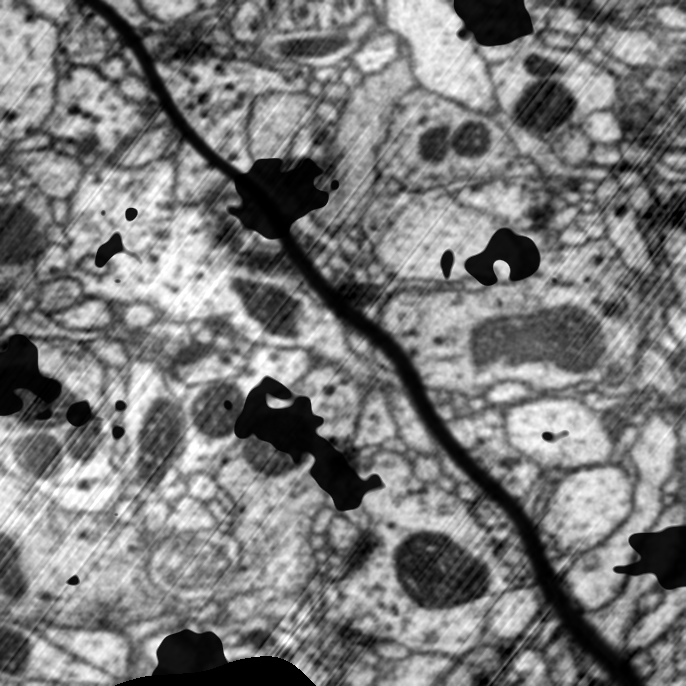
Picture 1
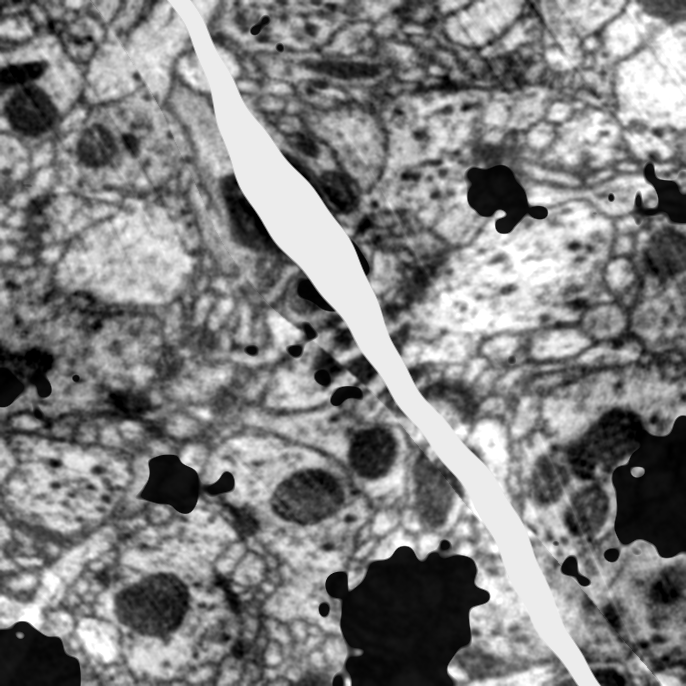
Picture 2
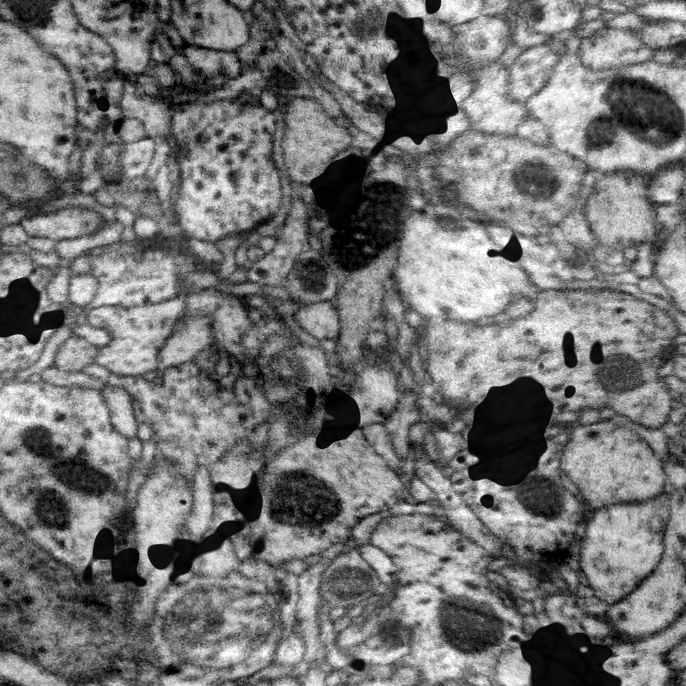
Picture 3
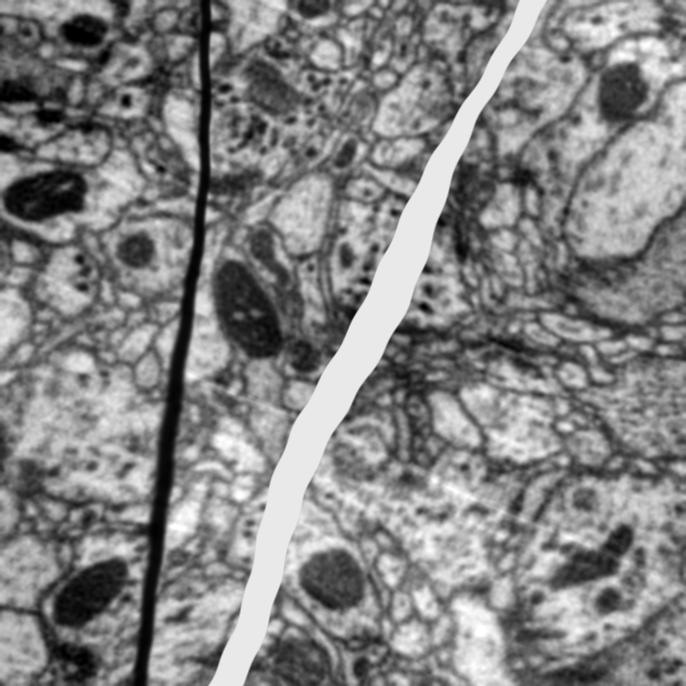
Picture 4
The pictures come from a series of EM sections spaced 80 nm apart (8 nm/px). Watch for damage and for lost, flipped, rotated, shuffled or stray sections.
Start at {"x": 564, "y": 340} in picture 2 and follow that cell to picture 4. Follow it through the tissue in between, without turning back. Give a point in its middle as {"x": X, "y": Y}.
{"x": 517, "y": 425}

